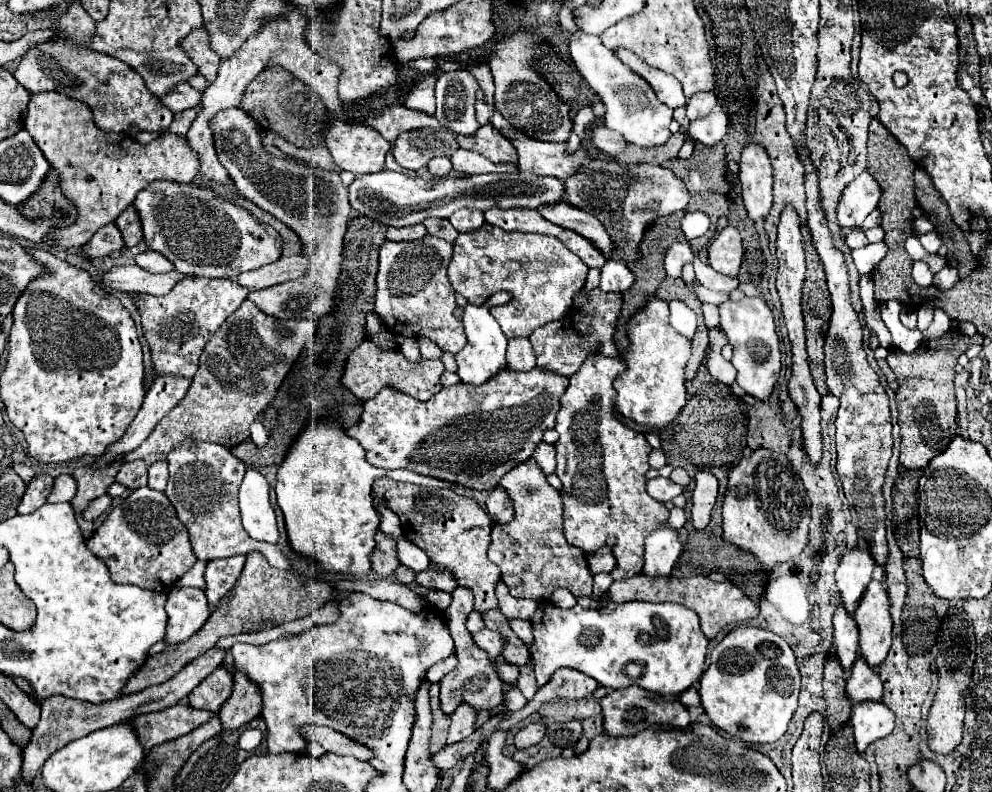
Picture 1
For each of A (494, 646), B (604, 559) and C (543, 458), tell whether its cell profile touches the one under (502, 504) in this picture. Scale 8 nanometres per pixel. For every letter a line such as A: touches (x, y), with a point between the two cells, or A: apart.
A: apart
B: apart
C: apart

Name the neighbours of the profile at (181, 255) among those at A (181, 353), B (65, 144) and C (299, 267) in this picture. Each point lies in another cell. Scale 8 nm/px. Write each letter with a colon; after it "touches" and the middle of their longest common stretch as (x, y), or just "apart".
A: touches (211, 277)
B: touches (160, 178)
C: touches (258, 268)

